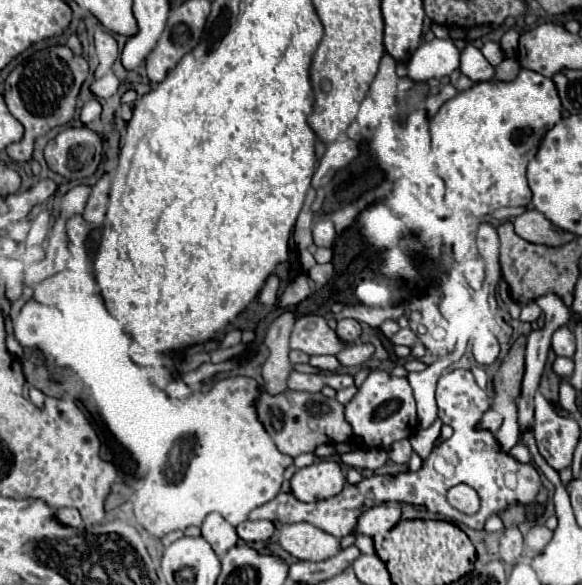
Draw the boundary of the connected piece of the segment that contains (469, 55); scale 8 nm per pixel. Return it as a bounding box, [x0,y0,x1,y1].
[459,44,495,82]

